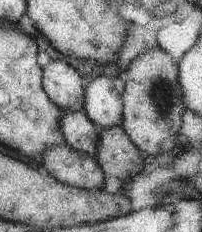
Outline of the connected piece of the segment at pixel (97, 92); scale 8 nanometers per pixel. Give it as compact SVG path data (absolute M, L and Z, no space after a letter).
M95 76L88 79L83 93L83 111L98 130L121 125L122 100L112 79Z

